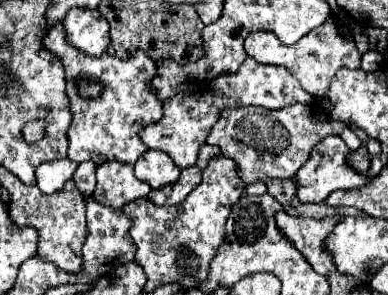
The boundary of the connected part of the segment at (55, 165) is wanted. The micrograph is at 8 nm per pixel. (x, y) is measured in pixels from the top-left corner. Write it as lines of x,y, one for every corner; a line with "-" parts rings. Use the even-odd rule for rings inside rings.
62,159
62,161
53,161
43,163
36,170
36,186
44,194
56,193
64,187
66,181
72,179
76,171
76,163
70,159

